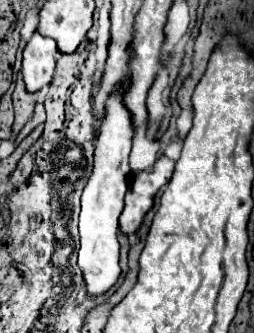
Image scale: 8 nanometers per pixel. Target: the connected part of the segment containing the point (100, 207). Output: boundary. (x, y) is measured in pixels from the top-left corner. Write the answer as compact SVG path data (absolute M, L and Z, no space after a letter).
M114 92L106 102L106 118L100 126L94 152L94 170L82 192L82 212L80 212L80 250L78 268L84 274L88 296L100 296L108 292L120 278L120 244L118 244L118 218L124 210L124 194L128 188L130 166L128 154L132 146L132 120L130 112L122 104L118 92Z

